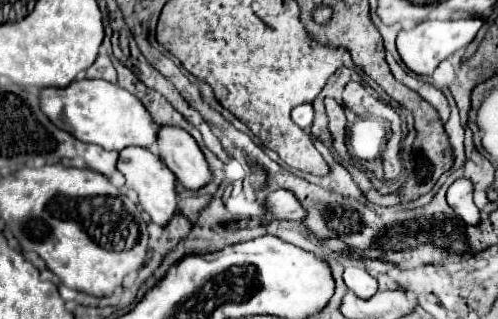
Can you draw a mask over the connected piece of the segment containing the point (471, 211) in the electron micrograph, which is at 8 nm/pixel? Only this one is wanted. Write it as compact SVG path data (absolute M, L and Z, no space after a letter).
M455 180L447 190L447 202L467 224L481 224L481 212L473 202L473 184L469 180Z

